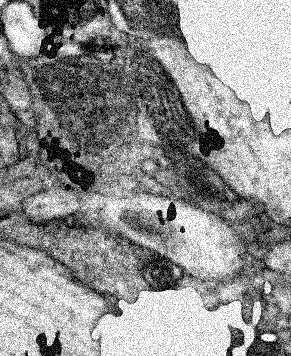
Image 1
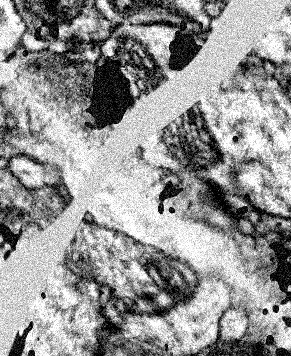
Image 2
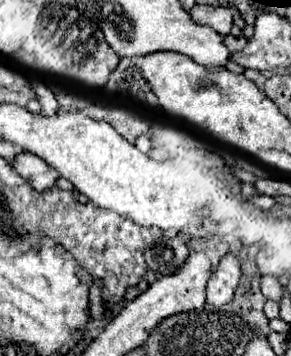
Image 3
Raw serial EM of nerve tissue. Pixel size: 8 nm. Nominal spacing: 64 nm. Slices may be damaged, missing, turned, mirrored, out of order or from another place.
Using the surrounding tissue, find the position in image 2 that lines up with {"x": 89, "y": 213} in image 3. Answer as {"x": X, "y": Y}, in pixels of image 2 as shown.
{"x": 93, "y": 233}

